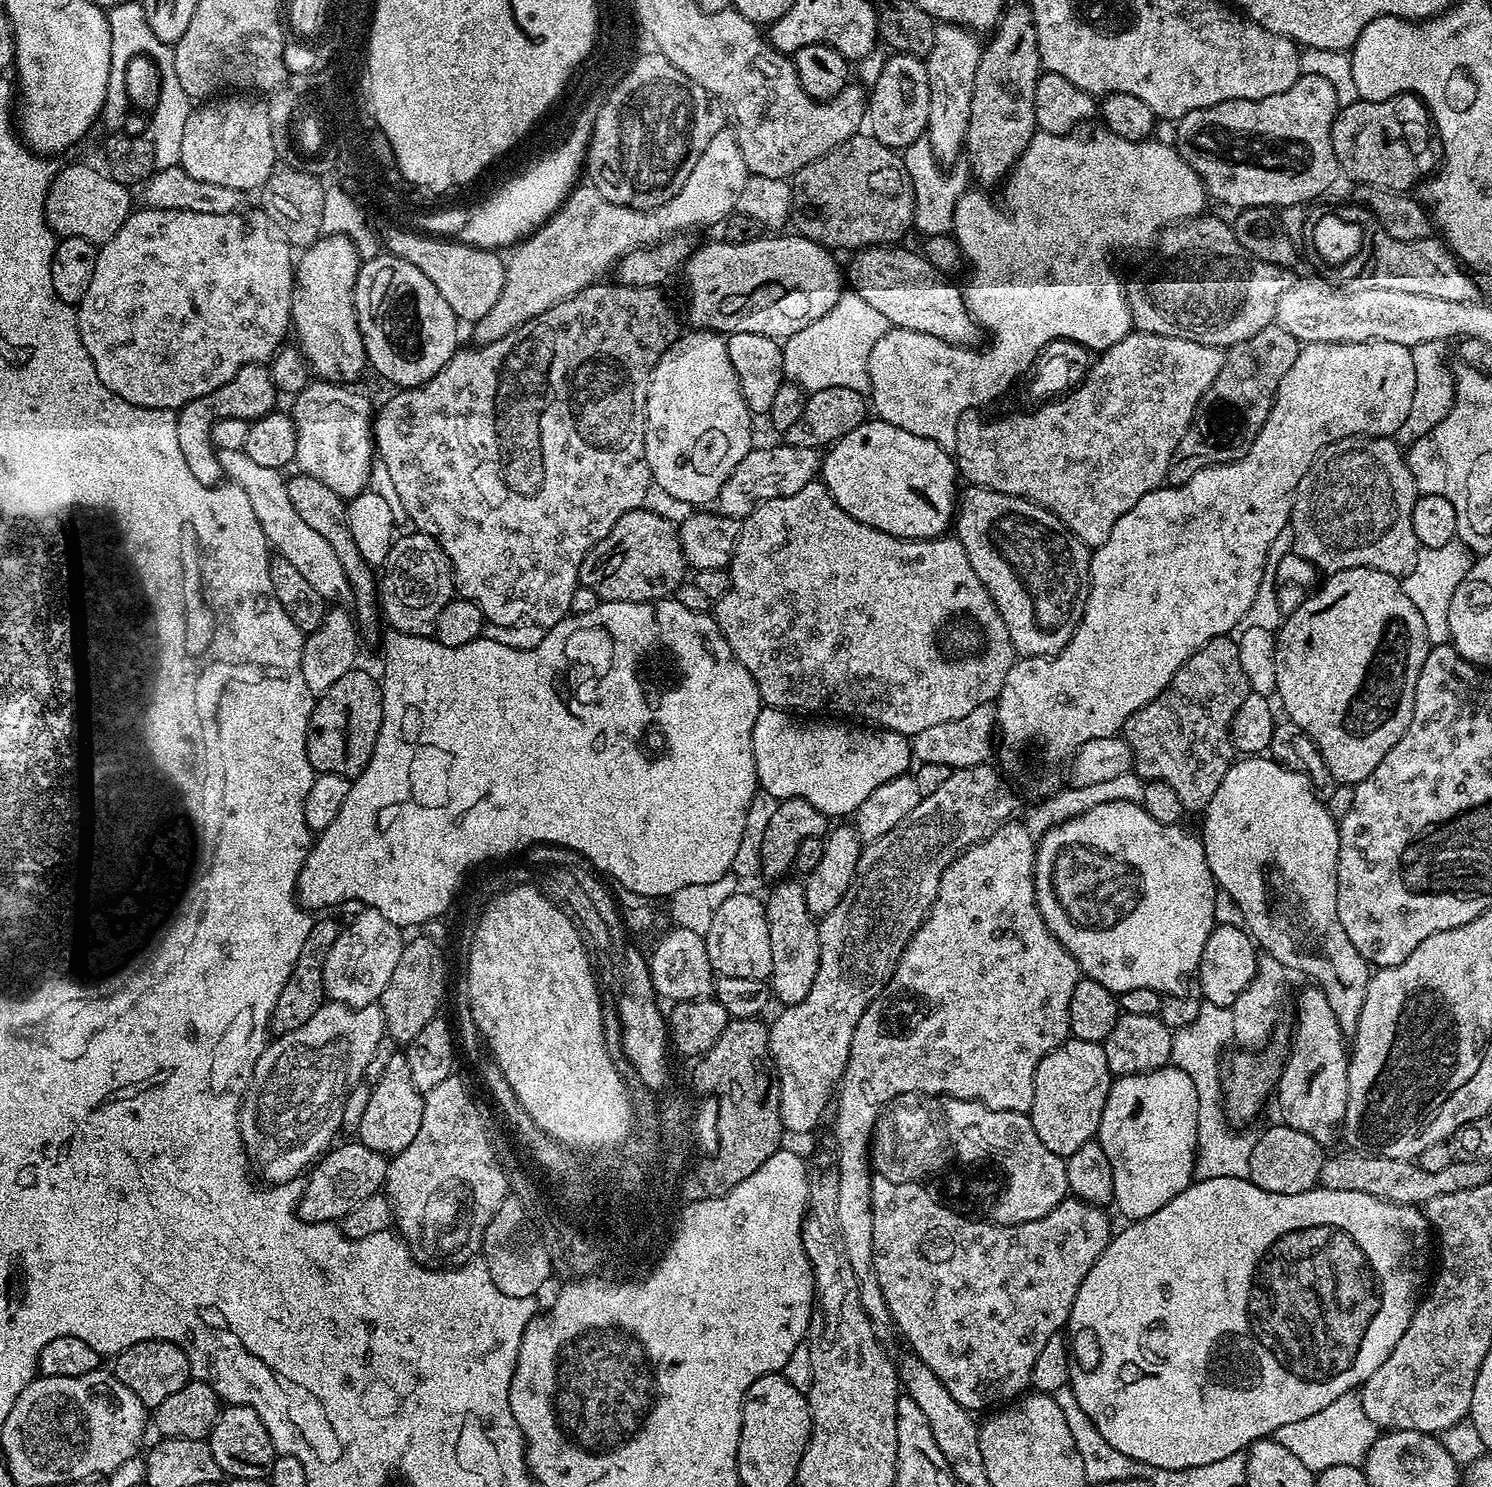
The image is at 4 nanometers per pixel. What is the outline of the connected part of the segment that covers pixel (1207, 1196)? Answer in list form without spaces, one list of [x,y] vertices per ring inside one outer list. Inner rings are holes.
[[[1210,1178],[1209,1180],[1196,1180],[1182,1194],[1178,1194],[1162,1210],[1150,1214],[1141,1220],[1133,1220],[1127,1226],[1115,1233],[1112,1240],[1106,1246],[1106,1250],[1094,1262],[1090,1274],[1078,1286],[1078,1294],[1074,1298],[1074,1306],[1068,1315],[1066,1325],[1066,1339],[1070,1349],[1072,1365],[1068,1375],[1068,1384],[1071,1387],[1074,1398],[1078,1398],[1078,1406],[1094,1422],[1098,1434],[1118,1450],[1118,1454],[1126,1454],[1126,1458],[1134,1458],[1138,1462],[1148,1464],[1152,1468],[1161,1468],[1162,1470],[1186,1470],[1194,1466],[1210,1466],[1210,1462],[1218,1462],[1222,1458],[1230,1458],[1230,1454],[1244,1452],[1256,1440],[1263,1440],[1271,1437],[1279,1428],[1287,1426],[1290,1422],[1298,1422],[1301,1418],[1310,1418],[1310,1414],[1318,1414],[1318,1410],[1326,1410],[1330,1402],[1342,1398],[1342,1394],[1347,1392],[1356,1392],[1390,1358],[1390,1350],[1398,1346],[1398,1338],[1406,1334],[1406,1326],[1410,1326],[1412,1315],[1416,1312],[1416,1305],[1422,1299],[1422,1289],[1425,1287],[1424,1280],[1420,1277],[1420,1251],[1428,1244],[1430,1240],[1430,1225],[1428,1217],[1424,1215],[1419,1207],[1411,1204],[1391,1204],[1389,1200],[1374,1198],[1370,1194],[1364,1194],[1358,1190],[1326,1190],[1322,1187],[1311,1188],[1309,1192],[1303,1192],[1301,1196],[1287,1196],[1286,1194],[1274,1194],[1254,1186],[1251,1180],[1239,1180],[1238,1178]]]

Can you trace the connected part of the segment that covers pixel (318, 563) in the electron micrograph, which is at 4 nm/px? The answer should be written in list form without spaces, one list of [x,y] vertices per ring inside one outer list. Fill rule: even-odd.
[[[243,448],[238,450],[215,449],[216,461],[221,473],[231,483],[242,486],[246,498],[250,500],[250,507],[254,510],[254,518],[258,518],[258,526],[262,526],[262,534],[267,538],[269,545],[274,549],[275,555],[281,556],[290,566],[298,569],[298,574],[318,590],[318,594],[325,602],[336,602],[339,596],[347,597],[350,589],[348,579],[334,554],[330,542],[307,524],[290,503],[286,476],[281,469],[262,466],[254,462],[244,453]]]

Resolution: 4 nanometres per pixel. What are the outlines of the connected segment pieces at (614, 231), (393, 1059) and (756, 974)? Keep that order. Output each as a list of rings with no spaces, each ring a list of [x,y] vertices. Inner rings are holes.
[[[725,126],[722,130],[718,130],[718,134],[714,134],[714,138],[710,138],[710,143],[706,145],[706,150],[702,150],[702,154],[698,158],[698,162],[694,162],[694,170],[690,170],[690,178],[686,178],[686,186],[682,186],[682,190],[678,190],[678,194],[674,194],[674,198],[670,198],[670,202],[662,202],[662,206],[657,208],[627,208],[626,206],[618,206],[614,202],[610,202],[597,188],[592,187],[591,183],[584,182],[584,185],[573,187],[572,191],[565,195],[559,210],[547,220],[542,227],[536,229],[531,236],[520,241],[511,249],[512,257],[507,257],[506,267],[504,269],[504,285],[502,286],[502,294],[498,294],[498,302],[494,302],[490,314],[486,314],[486,318],[475,321],[471,325],[472,336],[477,345],[489,344],[490,342],[498,342],[498,338],[506,338],[506,334],[510,334],[518,326],[522,326],[530,318],[538,318],[538,314],[546,314],[546,310],[550,310],[554,306],[558,306],[558,302],[562,302],[566,298],[570,298],[574,294],[581,292],[583,288],[589,288],[591,284],[603,281],[604,276],[609,275],[610,270],[615,269],[621,258],[626,254],[638,248],[651,248],[654,244],[659,244],[662,240],[667,240],[669,236],[679,236],[681,234],[691,233],[691,228],[708,228],[711,224],[719,225],[728,216],[736,211],[736,203],[739,196],[742,195],[742,190],[746,187],[750,173],[746,166],[746,158],[742,158],[742,150],[738,146],[738,138],[731,127]]]
[[[393,1051],[385,1062],[384,1072],[379,1080],[371,1085],[366,1112],[362,1117],[358,1131],[359,1143],[378,1150],[389,1158],[406,1150],[410,1142],[418,1135],[418,1126],[422,1126],[424,1096],[414,1086],[410,1078],[410,1062],[403,1051]]]
[[[739,890],[715,910],[710,930],[704,936],[706,954],[712,963],[713,973],[730,978],[760,979],[767,981],[772,974],[772,959],[770,958],[770,930],[764,913],[765,901],[751,896],[745,890]]]

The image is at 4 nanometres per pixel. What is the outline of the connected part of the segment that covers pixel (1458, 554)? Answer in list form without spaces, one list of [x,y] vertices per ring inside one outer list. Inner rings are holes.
[[[1459,540],[1446,542],[1446,546],[1437,548],[1421,548],[1418,562],[1414,562],[1414,570],[1403,577],[1406,598],[1414,602],[1418,614],[1422,614],[1422,622],[1426,626],[1429,645],[1446,644],[1451,641],[1450,634],[1450,602],[1454,599],[1454,590],[1458,590],[1458,582],[1466,578],[1472,568],[1473,553]]]

